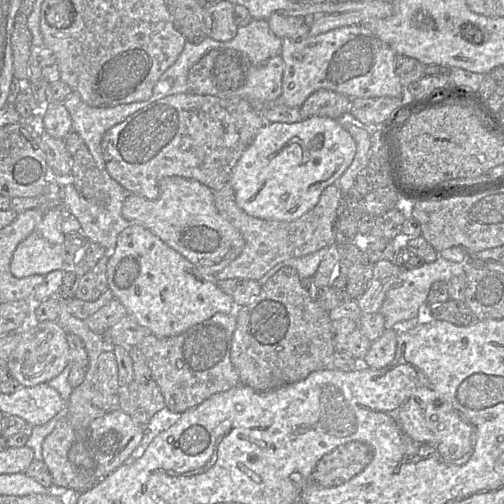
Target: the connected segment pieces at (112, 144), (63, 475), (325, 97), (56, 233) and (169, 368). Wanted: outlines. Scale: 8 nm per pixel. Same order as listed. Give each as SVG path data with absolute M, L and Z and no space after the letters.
M179 93L152 102L107 130L101 142L102 155L107 172L116 182L128 193L149 200L159 197L159 181L170 176L197 180L214 191L229 181L232 169L264 124L259 112L242 98Z
M67 420L61 421L42 443L42 458L49 468L53 485L69 490L77 468L68 458L75 440L75 431Z
M320 89L312 93L300 106L302 119L311 116L328 117L335 120L347 120L351 99L341 93Z
M57 207L43 214L31 234L16 247L10 271L16 278L43 275L67 269L64 262L64 237L61 223L64 210Z
M216 313L183 333L158 337L149 333L140 344L152 379L158 384L172 412L182 414L218 392L227 391L240 382L237 369L231 362L232 336L236 327L234 314Z

